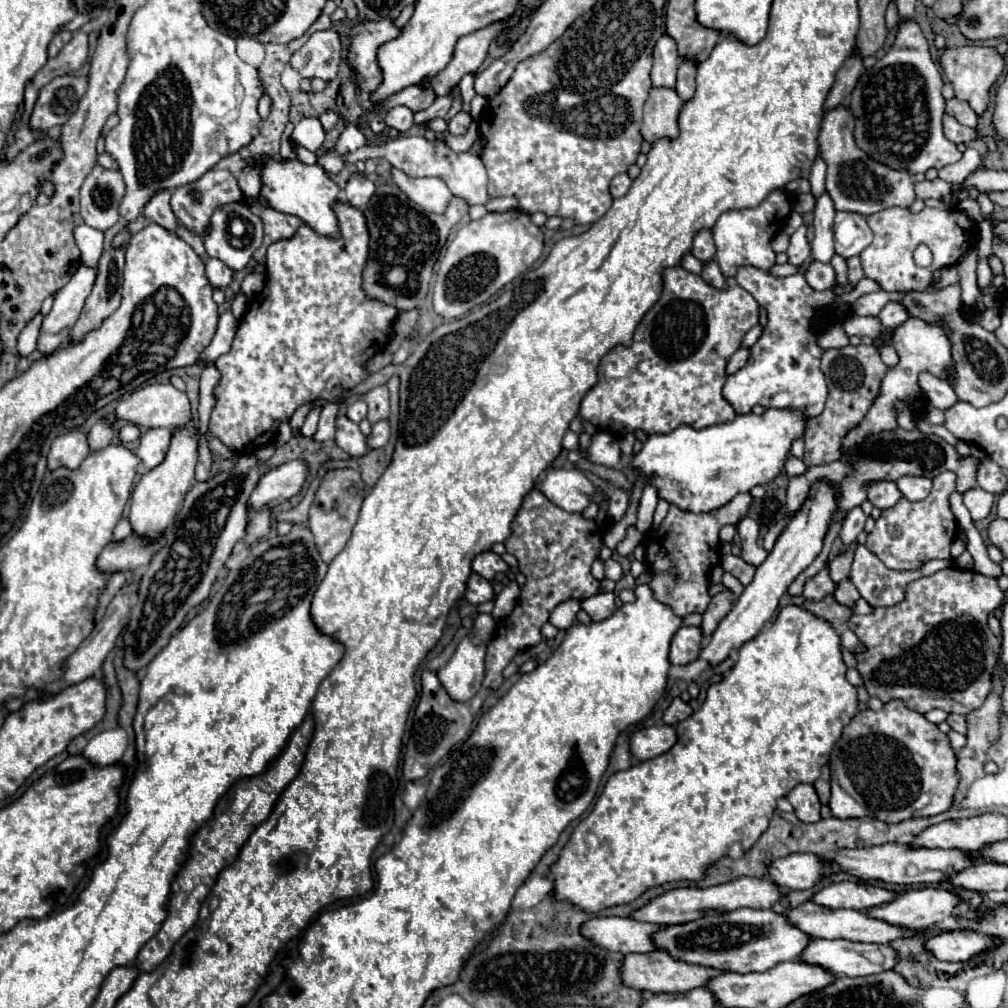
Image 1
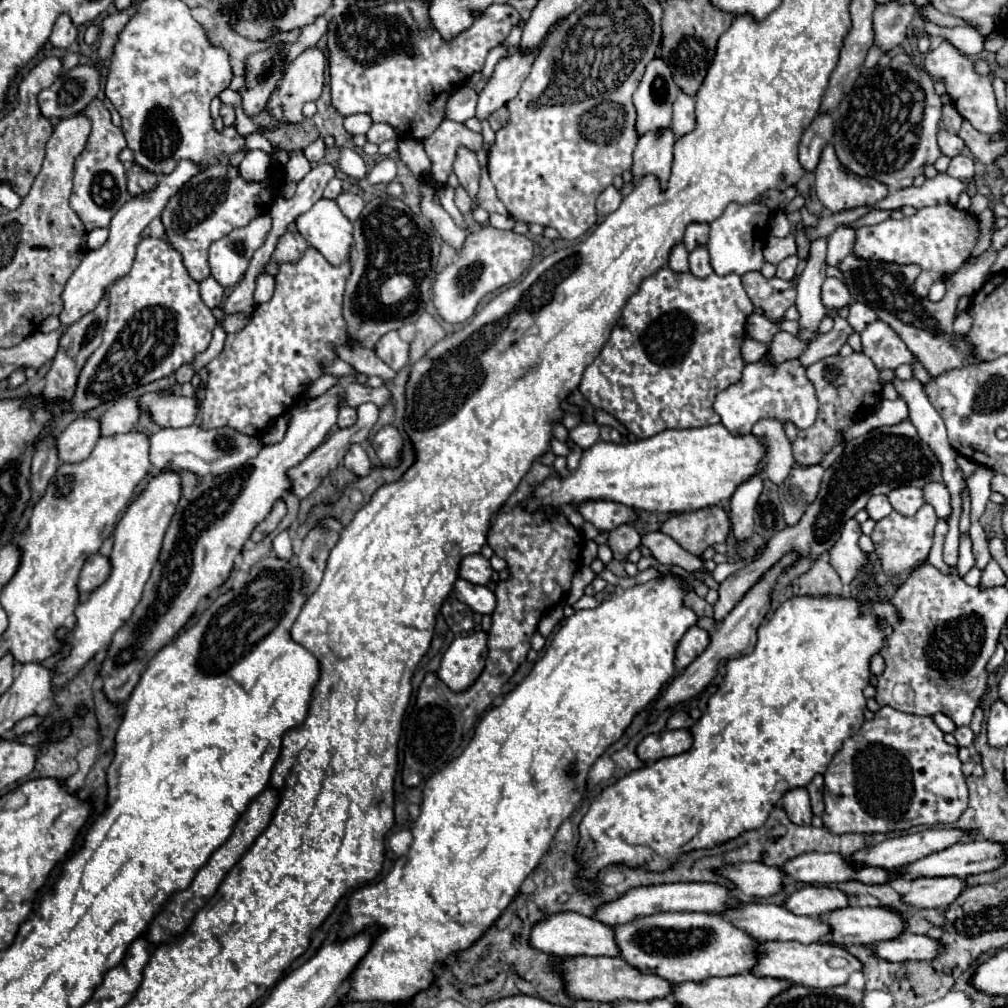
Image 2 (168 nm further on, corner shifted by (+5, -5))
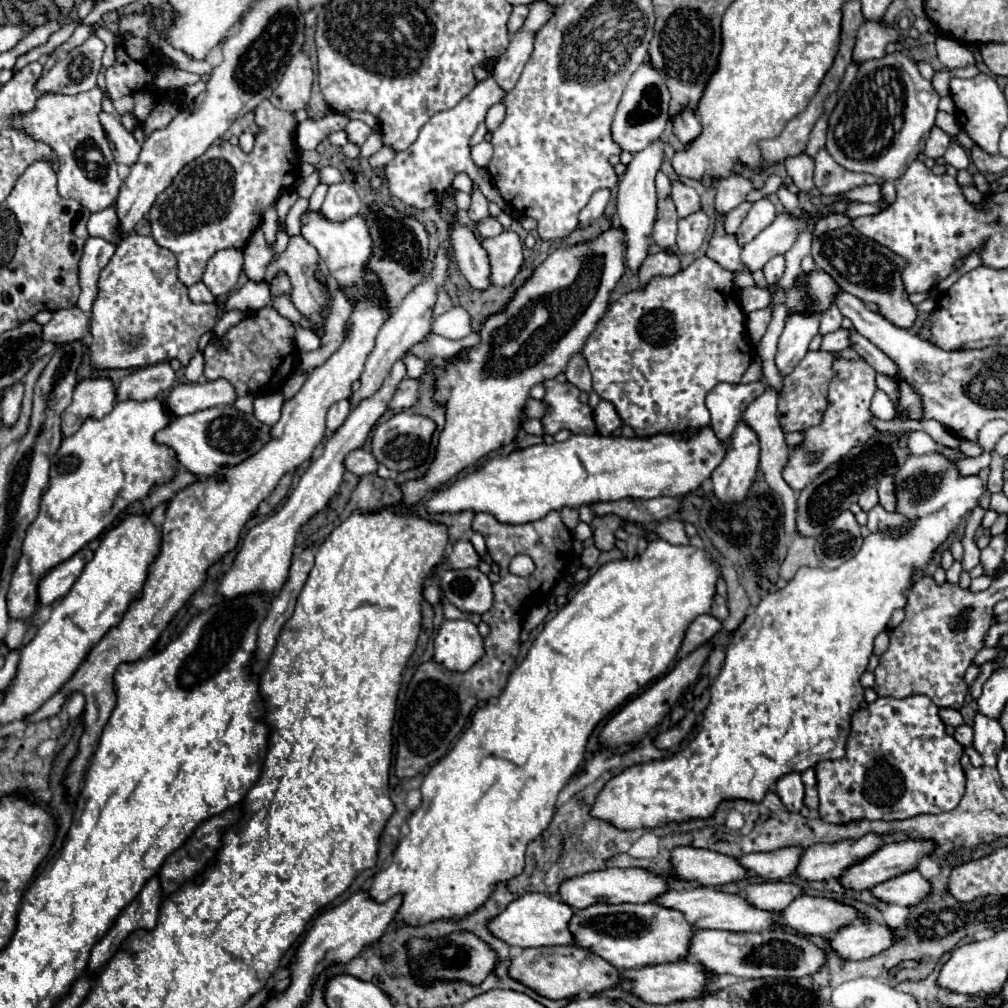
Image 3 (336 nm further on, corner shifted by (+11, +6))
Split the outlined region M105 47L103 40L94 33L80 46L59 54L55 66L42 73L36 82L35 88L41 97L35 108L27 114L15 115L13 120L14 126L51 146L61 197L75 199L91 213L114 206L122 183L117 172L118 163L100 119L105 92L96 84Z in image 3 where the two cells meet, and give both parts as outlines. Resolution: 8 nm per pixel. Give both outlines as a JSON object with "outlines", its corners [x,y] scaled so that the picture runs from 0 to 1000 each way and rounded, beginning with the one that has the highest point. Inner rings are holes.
{"outlines":[[[[94,33],[82,44],[59,54],[55,65],[37,79],[39,93],[74,94],[95,86],[105,44]]],[[[94,86],[74,94],[41,94],[32,111],[15,114],[13,119],[14,125],[51,145],[61,195],[74,197],[90,211],[113,204],[121,182],[106,131],[100,123],[103,92]]]]}

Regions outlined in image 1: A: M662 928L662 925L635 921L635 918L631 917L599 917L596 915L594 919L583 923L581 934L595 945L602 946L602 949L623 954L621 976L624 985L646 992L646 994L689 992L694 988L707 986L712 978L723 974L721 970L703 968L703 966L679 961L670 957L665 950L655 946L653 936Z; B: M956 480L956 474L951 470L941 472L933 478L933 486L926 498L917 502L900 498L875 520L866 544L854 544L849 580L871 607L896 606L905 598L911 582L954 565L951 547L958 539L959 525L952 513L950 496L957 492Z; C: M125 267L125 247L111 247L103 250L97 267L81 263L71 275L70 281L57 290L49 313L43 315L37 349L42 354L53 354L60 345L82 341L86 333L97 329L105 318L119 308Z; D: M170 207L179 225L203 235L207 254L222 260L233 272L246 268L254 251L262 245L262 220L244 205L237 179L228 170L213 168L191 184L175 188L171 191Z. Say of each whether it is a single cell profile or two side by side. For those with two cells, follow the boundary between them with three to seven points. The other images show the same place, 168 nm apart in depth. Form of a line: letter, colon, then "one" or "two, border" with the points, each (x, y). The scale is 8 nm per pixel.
A: two, border (659, 949), (643, 953), (631, 952), (624, 955)
B: two, border (865, 544), (892, 569), (918, 569), (929, 559), (950, 559)
C: two, border (97, 267), (92, 289), (85, 298), (79, 316), (70, 331), (69, 340)
D: two, border (242, 201), (221, 204), (209, 217), (209, 222), (202, 234)

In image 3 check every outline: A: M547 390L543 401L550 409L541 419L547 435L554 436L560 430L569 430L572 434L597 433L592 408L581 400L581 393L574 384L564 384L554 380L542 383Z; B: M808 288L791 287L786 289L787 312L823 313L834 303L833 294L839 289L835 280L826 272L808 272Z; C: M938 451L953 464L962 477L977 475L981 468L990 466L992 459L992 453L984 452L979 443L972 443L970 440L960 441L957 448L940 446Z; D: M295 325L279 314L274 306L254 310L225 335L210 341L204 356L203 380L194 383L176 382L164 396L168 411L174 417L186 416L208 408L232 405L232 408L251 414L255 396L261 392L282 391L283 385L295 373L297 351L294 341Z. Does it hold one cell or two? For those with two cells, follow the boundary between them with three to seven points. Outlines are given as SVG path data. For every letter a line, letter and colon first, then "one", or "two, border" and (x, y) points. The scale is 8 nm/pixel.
A: one
B: one
C: two, border (958, 446), (968, 456), (978, 456), (983, 452)
D: two, border (203, 380), (226, 379), (232, 386), (235, 394), (232, 405)

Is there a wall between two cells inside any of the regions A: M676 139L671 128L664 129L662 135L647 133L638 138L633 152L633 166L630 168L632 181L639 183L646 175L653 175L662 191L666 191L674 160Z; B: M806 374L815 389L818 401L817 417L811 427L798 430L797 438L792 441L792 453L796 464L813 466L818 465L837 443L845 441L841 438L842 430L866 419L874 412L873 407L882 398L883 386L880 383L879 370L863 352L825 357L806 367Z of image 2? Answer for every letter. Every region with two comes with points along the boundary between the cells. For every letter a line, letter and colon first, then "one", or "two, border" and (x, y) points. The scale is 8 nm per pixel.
A: one
B: one

